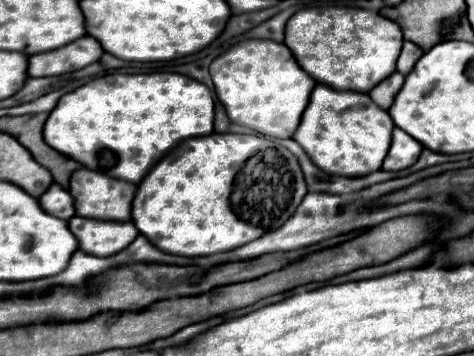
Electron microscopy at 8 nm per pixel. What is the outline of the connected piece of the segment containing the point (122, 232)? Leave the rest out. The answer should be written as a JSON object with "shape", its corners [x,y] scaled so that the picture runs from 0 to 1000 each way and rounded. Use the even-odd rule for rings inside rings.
{"shape":[[[152,610],[143,621],[143,638],[165,671],[165,699],[203,722],[236,722],[253,711],[253,699],[266,699],[270,683],[291,660],[291,643],[278,621],[241,626]]]}

